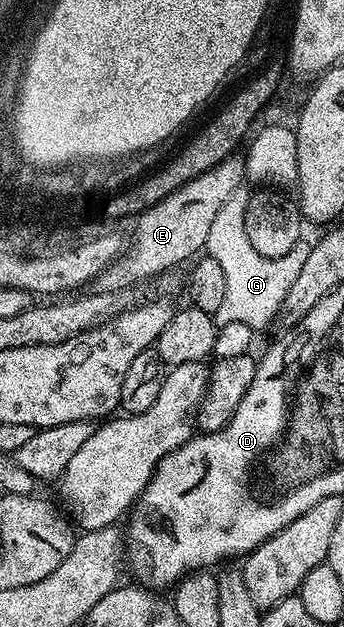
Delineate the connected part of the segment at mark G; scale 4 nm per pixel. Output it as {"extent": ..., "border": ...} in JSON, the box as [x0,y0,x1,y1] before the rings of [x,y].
{"extent":[205,186,310,329],"border":[[[246,186],[239,187],[225,205],[217,212],[217,218],[209,228],[209,237],[205,248],[206,254],[221,265],[225,272],[225,298],[221,300],[221,309],[213,316],[219,327],[230,322],[240,322],[254,329],[267,327],[276,322],[281,305],[285,301],[285,293],[297,281],[305,260],[309,258],[310,246],[306,242],[298,245],[285,257],[264,257],[249,245],[249,233],[245,233],[245,205],[249,191]]]}

